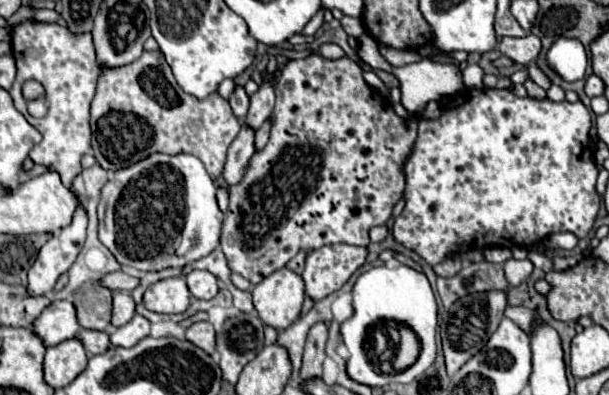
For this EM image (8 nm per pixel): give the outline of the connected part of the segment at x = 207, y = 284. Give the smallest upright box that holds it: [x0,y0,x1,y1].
[186,270,218,300]

